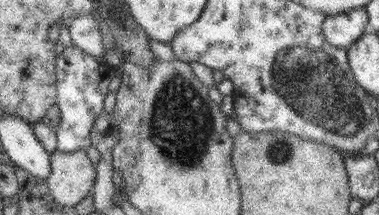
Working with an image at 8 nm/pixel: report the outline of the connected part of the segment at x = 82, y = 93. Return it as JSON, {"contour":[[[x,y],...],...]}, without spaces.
{"contour":[[[75,45],[67,46],[57,54],[56,61],[56,106],[60,110],[61,121],[54,129],[57,150],[78,152],[92,145],[91,129],[97,116],[104,111],[105,97],[110,93],[108,86],[116,76],[115,69],[105,61],[93,57]]]}

